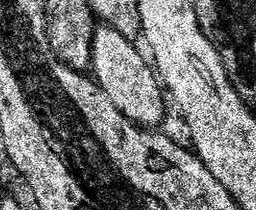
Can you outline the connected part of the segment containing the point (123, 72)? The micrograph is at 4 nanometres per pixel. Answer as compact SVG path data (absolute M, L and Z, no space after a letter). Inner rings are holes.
M98 26L92 43L92 74L99 86L113 99L113 107L121 111L134 125L142 125L144 129L158 130L167 113L168 102L165 90L148 58L129 40L115 29ZM163 97L164 101L163 102Z

